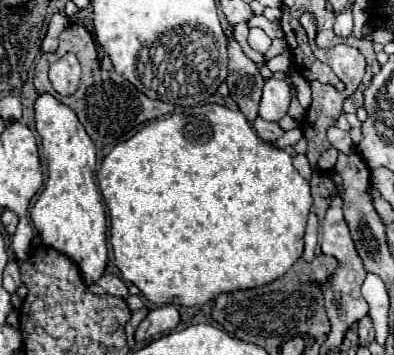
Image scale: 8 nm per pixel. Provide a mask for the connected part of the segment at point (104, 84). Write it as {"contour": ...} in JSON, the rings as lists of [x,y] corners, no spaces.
{"contour":[[[69,24],[69,26],[65,28],[65,32],[59,36],[59,48],[57,48],[57,52],[43,54],[43,56],[39,58],[37,68],[35,68],[35,88],[37,88],[39,94],[49,92],[49,94],[55,96],[53,86],[51,86],[51,82],[49,82],[49,76],[47,76],[47,70],[49,70],[49,66],[55,62],[55,58],[61,58],[63,54],[71,52],[71,44],[73,44],[73,42],[77,42],[77,44],[75,44],[75,54],[77,54],[77,58],[79,58],[79,62],[81,62],[83,78],[81,78],[81,86],[77,88],[77,92],[75,92],[73,96],[67,96],[67,98],[65,98],[65,96],[59,96],[59,100],[61,100],[63,104],[67,104],[69,108],[75,110],[75,114],[79,116],[79,122],[85,126],[87,134],[91,136],[91,140],[95,142],[95,146],[97,146],[99,150],[101,150],[101,148],[107,148],[107,146],[115,146],[115,144],[119,144],[121,140],[131,138],[145,122],[155,120],[155,118],[161,118],[161,116],[167,116],[167,114],[173,112],[173,106],[171,106],[171,104],[165,104],[165,102],[158,100],[149,100],[149,98],[147,98],[143,92],[139,92],[131,82],[127,82],[123,76],[119,76],[119,74],[115,72],[109,57],[104,57],[105,59],[108,59],[108,66],[103,65],[102,62],[101,68],[101,62],[97,60],[97,50],[95,50],[93,38],[91,38],[91,34],[85,30],[85,26],[81,26],[81,24]]]}

